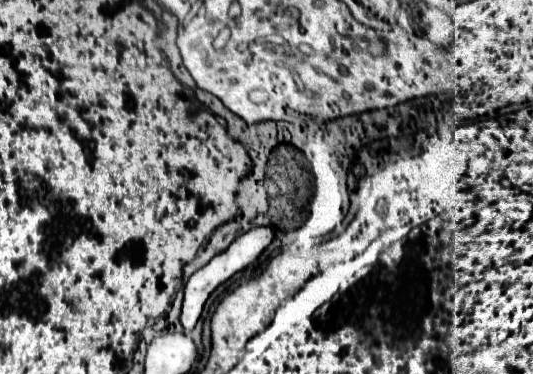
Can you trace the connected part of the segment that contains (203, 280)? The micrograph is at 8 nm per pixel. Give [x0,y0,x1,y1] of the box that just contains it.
[179,227,273,331]

